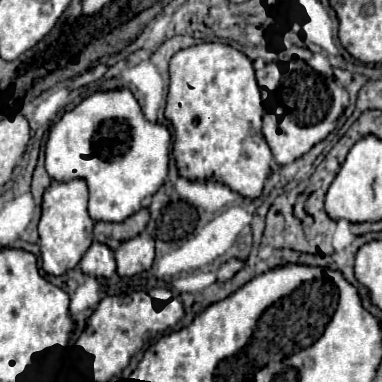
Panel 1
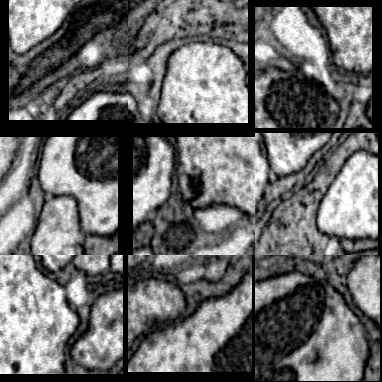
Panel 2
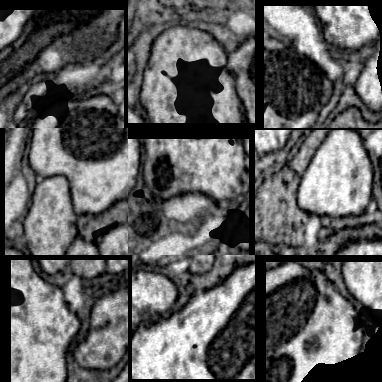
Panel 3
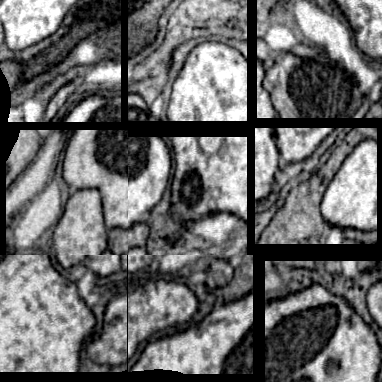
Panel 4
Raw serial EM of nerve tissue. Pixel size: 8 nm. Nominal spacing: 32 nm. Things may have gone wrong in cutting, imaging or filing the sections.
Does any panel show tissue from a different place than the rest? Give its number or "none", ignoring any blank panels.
none

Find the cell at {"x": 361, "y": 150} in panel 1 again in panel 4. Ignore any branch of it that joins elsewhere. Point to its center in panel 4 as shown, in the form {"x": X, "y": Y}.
{"x": 363, "y": 195}

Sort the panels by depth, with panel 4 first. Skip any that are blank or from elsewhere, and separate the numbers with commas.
4, 3, 2, 1

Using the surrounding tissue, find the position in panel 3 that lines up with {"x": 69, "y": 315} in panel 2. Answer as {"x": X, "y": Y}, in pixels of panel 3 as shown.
{"x": 68, "y": 317}

